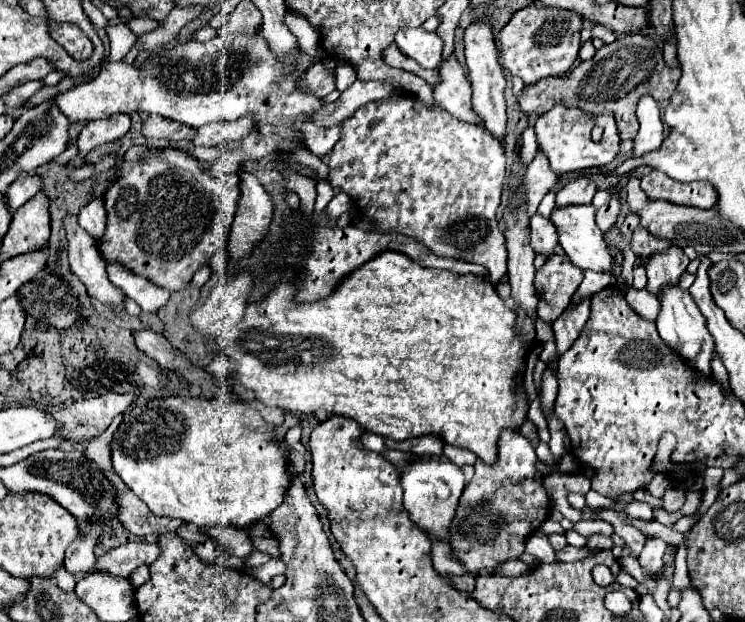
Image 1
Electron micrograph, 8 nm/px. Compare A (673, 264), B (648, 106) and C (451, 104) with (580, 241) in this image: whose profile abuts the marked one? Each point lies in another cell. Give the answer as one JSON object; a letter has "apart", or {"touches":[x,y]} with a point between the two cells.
{"A":"apart","B":"apart","C":"apart"}

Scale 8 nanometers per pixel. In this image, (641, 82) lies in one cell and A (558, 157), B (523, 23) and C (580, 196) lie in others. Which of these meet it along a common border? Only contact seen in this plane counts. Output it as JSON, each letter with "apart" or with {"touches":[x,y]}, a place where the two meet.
{"A":{"touches":[586,113]},"B":{"touches":[549,77]},"C":"apart"}

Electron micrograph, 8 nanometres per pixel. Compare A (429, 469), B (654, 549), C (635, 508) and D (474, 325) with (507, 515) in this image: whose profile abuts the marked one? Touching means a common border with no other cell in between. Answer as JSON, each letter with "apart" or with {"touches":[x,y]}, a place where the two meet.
{"A":{"touches":[455,513]},"B":"apart","C":"apart","D":{"touches":[496,445]}}

